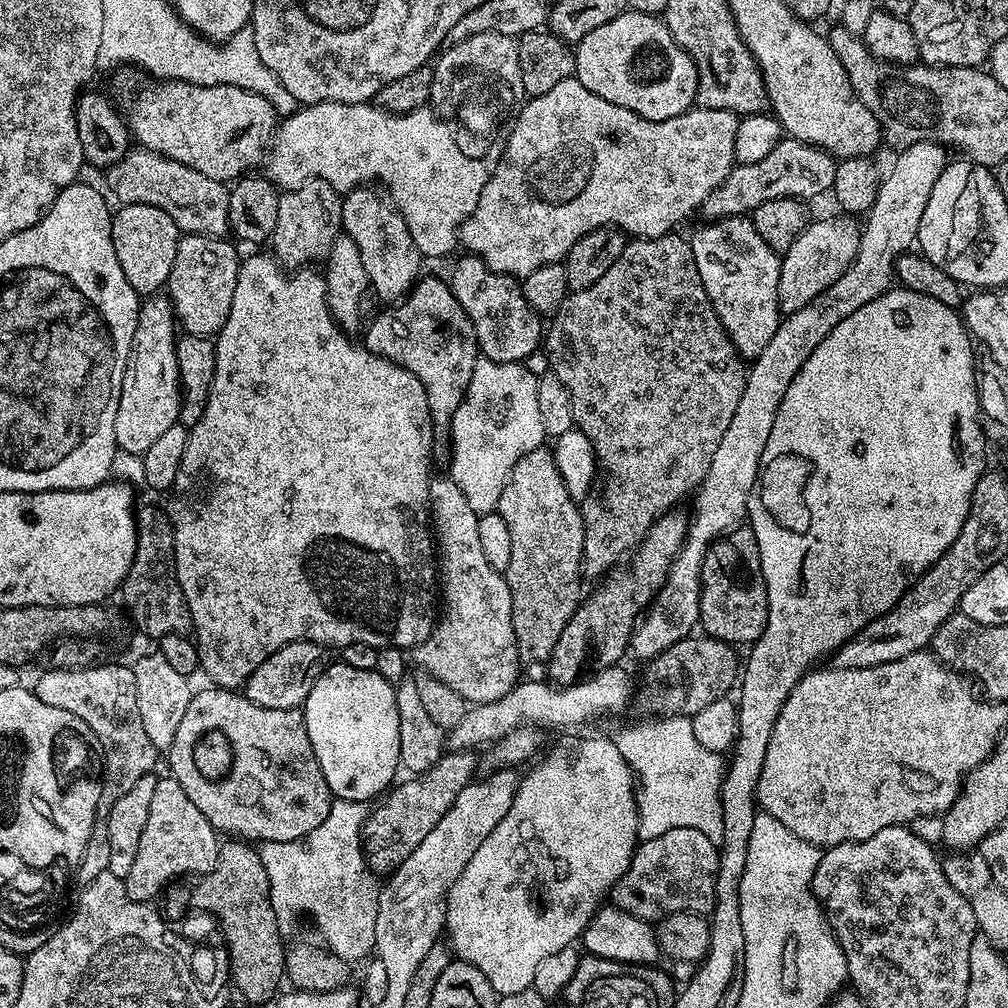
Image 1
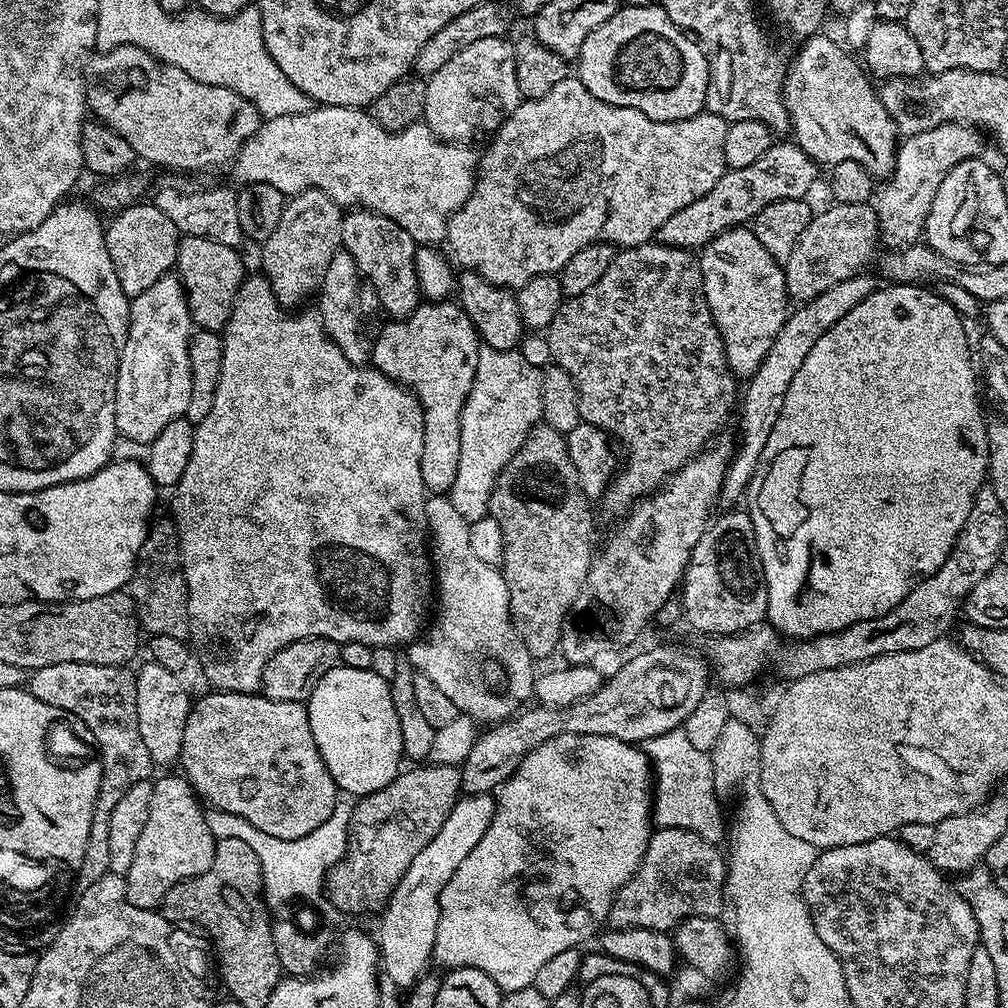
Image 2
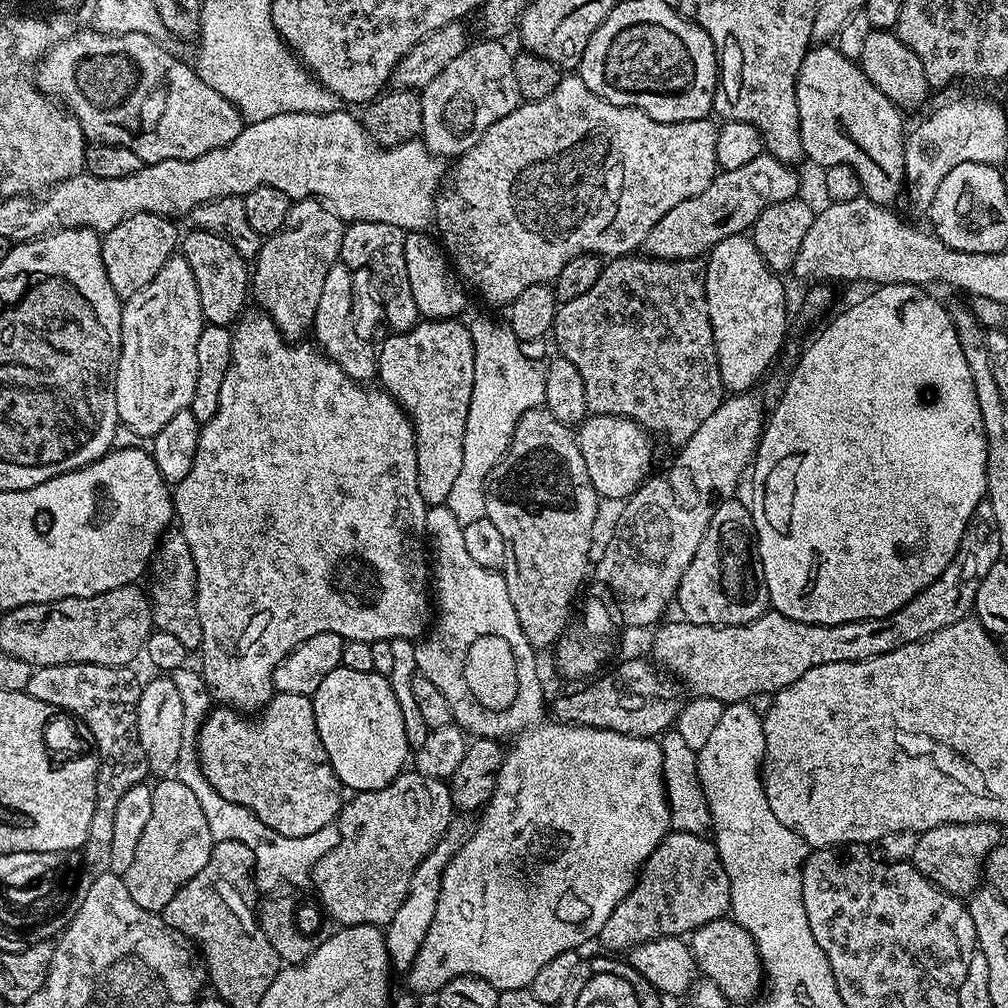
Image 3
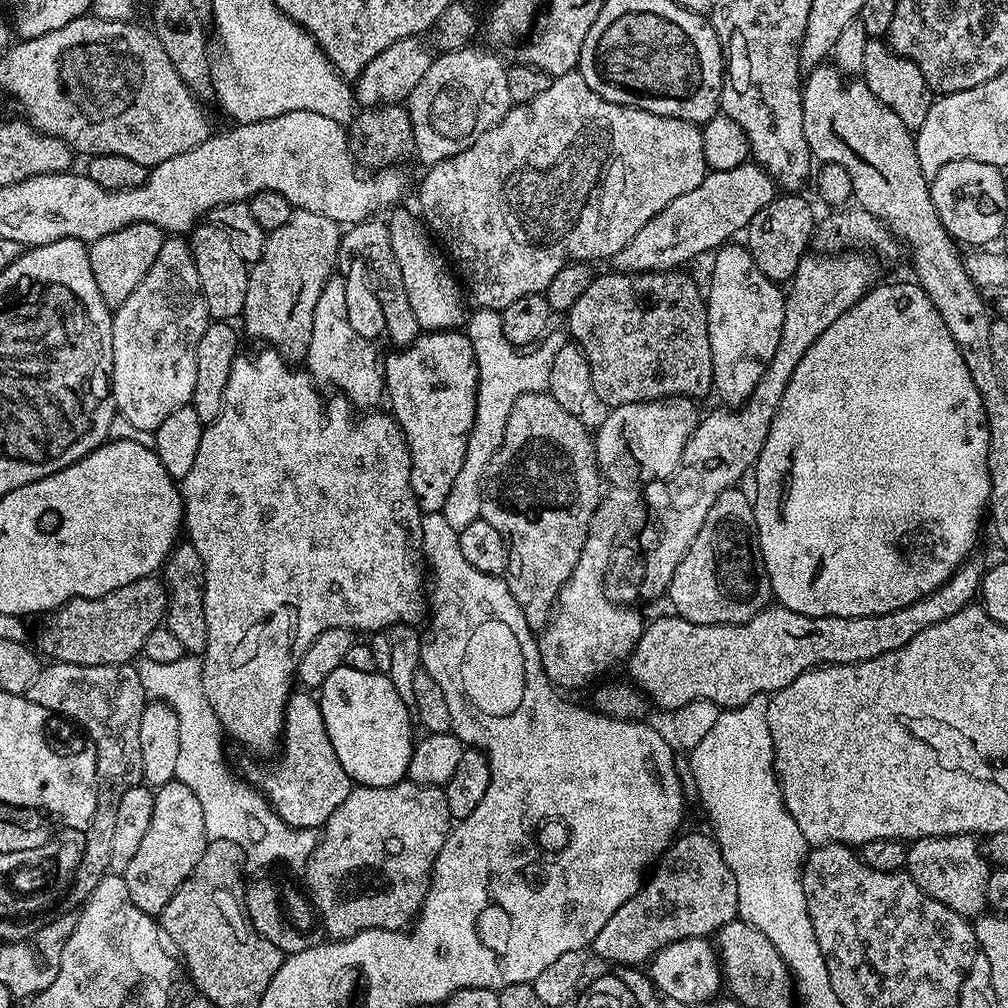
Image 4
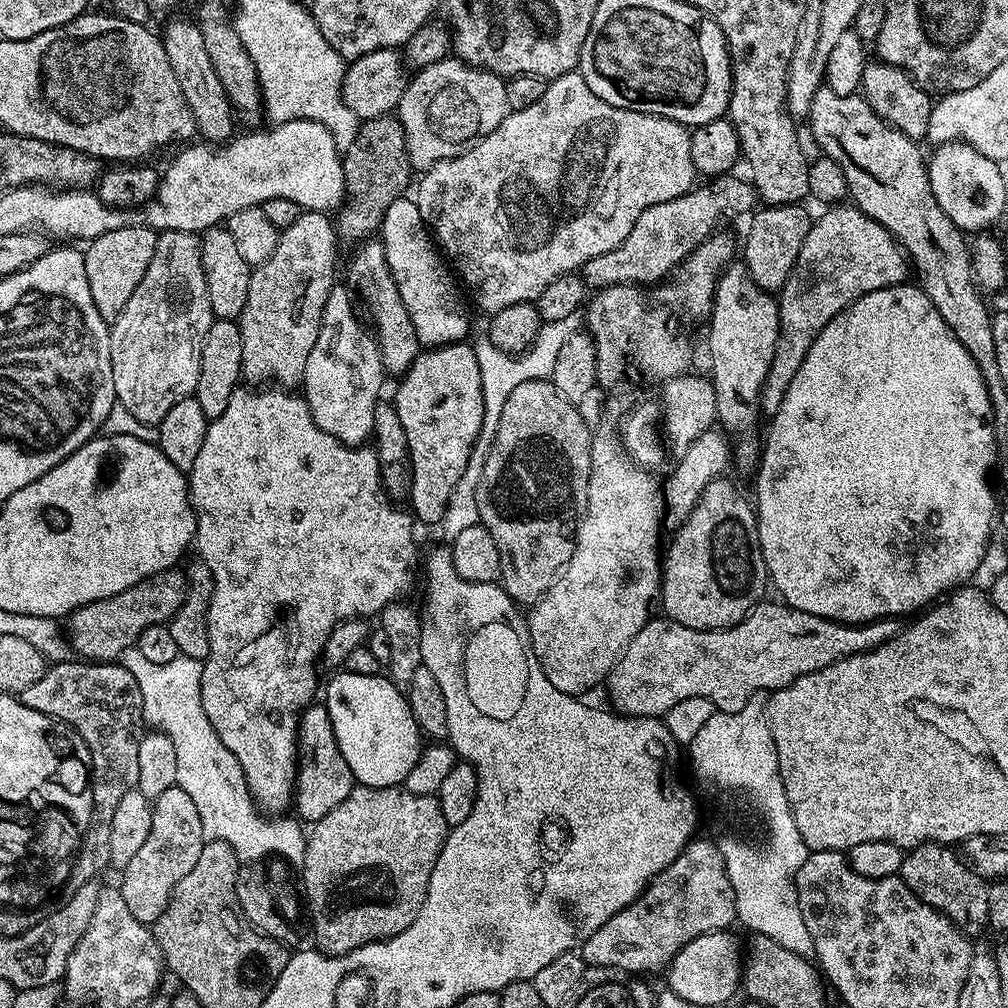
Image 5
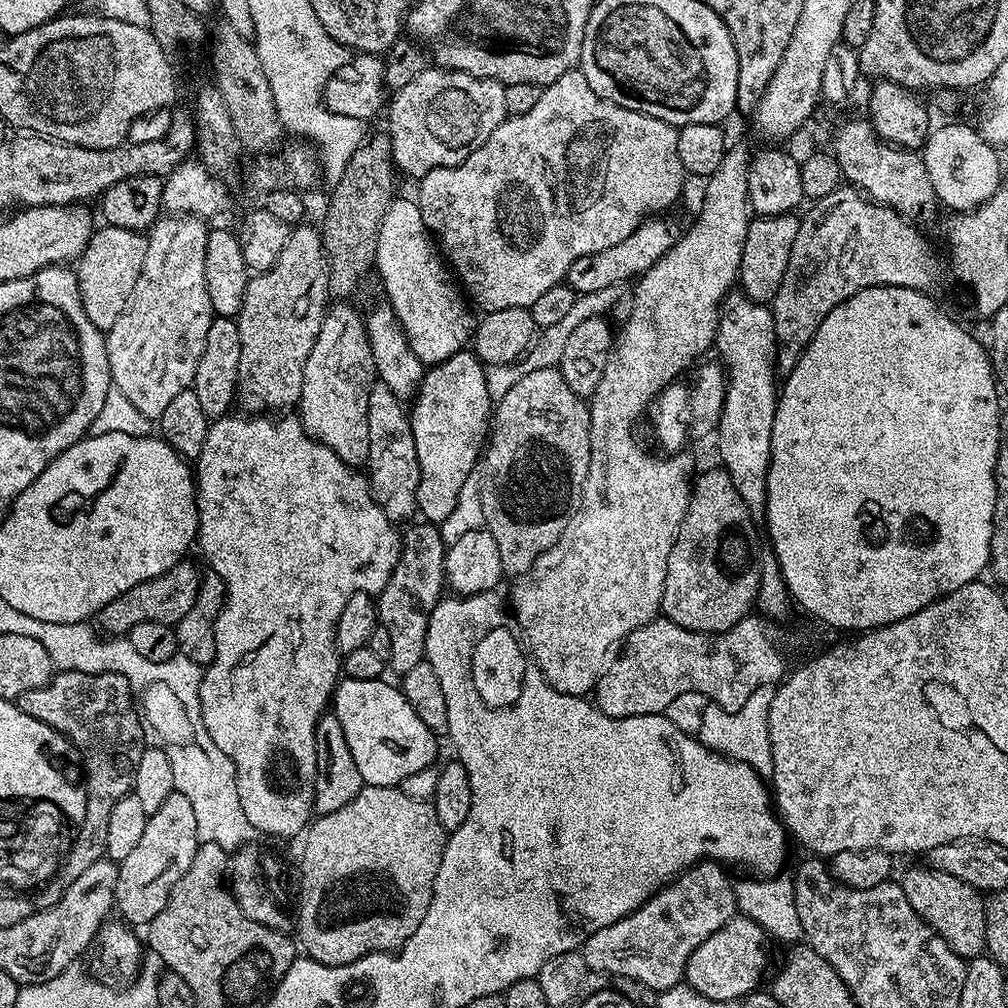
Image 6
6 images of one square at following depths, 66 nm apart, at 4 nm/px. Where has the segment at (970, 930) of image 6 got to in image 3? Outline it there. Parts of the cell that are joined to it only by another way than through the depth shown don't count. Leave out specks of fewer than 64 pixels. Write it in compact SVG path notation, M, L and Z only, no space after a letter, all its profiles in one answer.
M985 820L966 822L965 824L943 824L919 833L918 846L914 846L911 863L934 886L951 896L967 898L981 887L984 875L984 863L990 850L1001 843L1001 825Z

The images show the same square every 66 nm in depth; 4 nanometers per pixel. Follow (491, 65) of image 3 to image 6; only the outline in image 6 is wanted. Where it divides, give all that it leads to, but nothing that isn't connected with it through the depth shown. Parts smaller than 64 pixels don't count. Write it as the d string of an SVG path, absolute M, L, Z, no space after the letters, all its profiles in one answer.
M429 66L422 74L418 74L418 78L414 78L414 82L409 82L407 86L395 89L393 98L386 108L386 116L388 112L388 128L386 135L392 140L392 161L401 173L404 172L413 178L425 176L430 170L435 168L445 168L446 166L454 166L461 164L466 158L470 158L470 154L474 154L474 150L478 150L478 146L482 146L482 142L486 142L486 138L490 138L490 134L494 134L494 130L498 130L498 126L508 116L506 110L506 94L504 93L504 85L496 80L483 80L477 76L471 76L465 72L451 72L449 68L437 68Z

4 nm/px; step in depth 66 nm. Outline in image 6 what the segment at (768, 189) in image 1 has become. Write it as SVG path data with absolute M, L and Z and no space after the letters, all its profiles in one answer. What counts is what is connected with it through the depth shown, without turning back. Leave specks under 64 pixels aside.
M649 218L639 224L630 234L630 238L622 238L618 246L606 246L606 250L598 250L598 254L586 254L570 266L566 283L578 294L591 294L594 290L602 290L605 286L615 284L628 284L643 276L656 262L676 243L677 233L672 233L672 228L664 218Z

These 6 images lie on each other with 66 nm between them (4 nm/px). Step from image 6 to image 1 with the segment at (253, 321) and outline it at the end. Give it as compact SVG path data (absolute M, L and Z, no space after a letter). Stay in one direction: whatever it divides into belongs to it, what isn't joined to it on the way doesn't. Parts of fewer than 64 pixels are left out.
M307 180L302 186L287 189L278 202L278 226L270 241L271 251L288 270L299 270L311 265L312 260L323 261L330 246L342 234L342 196L325 180Z

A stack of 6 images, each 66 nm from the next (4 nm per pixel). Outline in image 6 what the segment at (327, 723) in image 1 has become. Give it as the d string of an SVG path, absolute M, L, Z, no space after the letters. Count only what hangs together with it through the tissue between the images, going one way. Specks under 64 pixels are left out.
M341 679L334 693L334 715L342 722L346 746L350 746L354 766L365 784L395 788L417 770L433 767L438 736L414 714L403 691L386 681Z

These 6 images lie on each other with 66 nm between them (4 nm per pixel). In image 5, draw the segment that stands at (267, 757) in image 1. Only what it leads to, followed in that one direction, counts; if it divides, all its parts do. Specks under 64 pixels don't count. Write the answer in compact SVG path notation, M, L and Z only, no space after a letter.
M313 702L300 715L294 793L294 812L297 812L295 815L301 821L308 820L307 822L326 818L326 814L330 814L330 810L334 810L334 806L338 806L338 802L344 801L346 794L350 794L352 787L352 771L350 766L346 766L346 758L342 758L342 750L338 750L338 738L334 738L334 726L330 726L328 705Z

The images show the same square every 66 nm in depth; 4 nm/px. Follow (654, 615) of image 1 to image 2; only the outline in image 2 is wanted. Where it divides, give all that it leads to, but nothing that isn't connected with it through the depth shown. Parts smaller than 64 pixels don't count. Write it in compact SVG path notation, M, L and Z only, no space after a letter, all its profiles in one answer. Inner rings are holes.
M943 124L922 134L905 136L899 141L896 150L894 170L883 181L881 190L874 200L876 220L880 223L879 239L884 240L892 250L900 250L919 241L924 235L924 223L930 214L934 194L942 186L942 178L954 166L967 160L975 160L981 155L984 144L980 141L981 133L970 124ZM868 275L852 276L848 280L838 282L830 290L818 294L818 298L803 301L789 311L782 330L778 330L778 338L774 338L774 346L770 346L770 354L766 354L766 358L762 358L762 366L758 366L758 370L747 381L748 389L745 392L743 389L742 399L738 404L740 445L738 443L735 445L732 460L728 463L728 469L724 475L724 485L720 491L721 501L736 500L739 496L741 499L747 493L754 470L758 466L758 458L766 446L766 438L770 438L770 430L774 430L774 422L778 422L778 414L782 414L782 402L786 402L786 390L790 390L790 382L794 382L794 374L798 374L802 362L806 362L806 354L810 354L814 342L818 342L818 338L822 338L822 334L826 334L826 330L830 330L830 326L834 326L834 322L838 322L838 318L846 318L846 314L850 314L850 310L854 310L854 306L858 306L858 302L862 302L862 298L866 298L870 293L876 291L878 281Z

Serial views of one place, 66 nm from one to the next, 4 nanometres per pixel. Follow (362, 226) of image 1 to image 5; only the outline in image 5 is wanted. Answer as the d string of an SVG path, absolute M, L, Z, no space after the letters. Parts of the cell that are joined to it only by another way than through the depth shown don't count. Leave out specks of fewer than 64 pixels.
M369 238L363 241L355 252L352 272L360 283L360 296L368 303L368 312L372 315L371 327L374 329L376 344L382 354L385 373L389 377L399 378L408 371L422 351L418 330L414 330L410 310L406 310L402 294L398 294L398 282L394 282L394 274L390 274L390 262L386 260L383 243L379 239Z

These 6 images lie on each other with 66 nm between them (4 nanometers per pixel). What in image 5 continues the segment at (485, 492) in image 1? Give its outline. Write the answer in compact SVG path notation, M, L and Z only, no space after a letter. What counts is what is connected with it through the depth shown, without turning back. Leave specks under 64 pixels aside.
M583 311L570 314L567 318L561 318L559 322L541 323L538 338L527 352L522 352L518 356L511 356L498 350L498 346L494 346L487 335L480 334L480 337L474 340L476 357L478 358L478 374L482 374L484 417L482 418L480 436L470 454L470 462L466 462L466 471L462 473L462 478L458 478L458 486L454 486L454 494L450 494L450 506L446 506L446 514L442 521L445 537L457 536L462 534L462 530L480 523L478 498L476 497L478 482L482 478L482 466L486 462L486 454L490 450L492 439L498 430L498 420L502 418L502 406L506 406L506 398L510 398L510 393L517 386L522 386L522 382L549 379L554 370L554 362L558 362L558 350L562 350L562 345L570 339L570 334L581 331L585 324L586 316Z

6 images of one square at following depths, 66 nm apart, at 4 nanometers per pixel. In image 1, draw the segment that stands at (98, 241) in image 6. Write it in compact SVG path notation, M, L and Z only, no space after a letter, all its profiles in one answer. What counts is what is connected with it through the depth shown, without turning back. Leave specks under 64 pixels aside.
M125 204L115 209L112 218L114 254L118 254L118 266L122 266L126 282L130 282L142 298L159 293L167 285L181 235L174 218L170 218L166 210L158 210L158 206Z

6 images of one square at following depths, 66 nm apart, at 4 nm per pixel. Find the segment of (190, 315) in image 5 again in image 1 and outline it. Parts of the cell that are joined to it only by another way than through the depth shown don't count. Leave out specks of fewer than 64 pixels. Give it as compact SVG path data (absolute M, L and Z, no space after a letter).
M153 294L140 305L138 326L134 330L132 357L128 359L122 390L118 398L118 414L114 418L114 438L119 450L143 456L150 445L180 418L182 389L176 357L178 321L172 302L164 294Z

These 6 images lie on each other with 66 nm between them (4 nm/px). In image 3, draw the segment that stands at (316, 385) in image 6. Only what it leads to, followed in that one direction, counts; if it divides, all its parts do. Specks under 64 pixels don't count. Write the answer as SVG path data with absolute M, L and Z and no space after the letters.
M343 262L330 266L322 281L322 295L318 298L318 310L314 314L311 331L314 336L316 332L315 347L329 356L351 380L372 382L377 379L376 352L356 333L356 324L352 321L352 276L353 269Z

